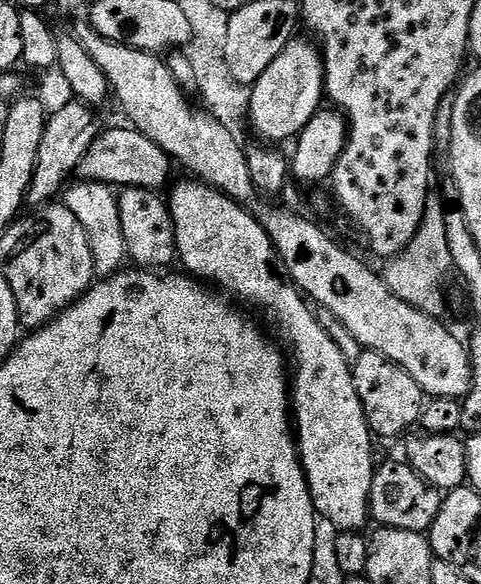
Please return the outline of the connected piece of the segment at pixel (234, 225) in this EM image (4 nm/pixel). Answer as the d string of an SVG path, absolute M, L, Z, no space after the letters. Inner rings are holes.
M187 181L191 182L179 182L175 187L170 187L172 190L169 209L171 224L175 229L175 253L178 261L183 261L183 266L187 269L184 271L188 275L204 283L212 282L207 283L212 287L220 286L215 288L232 299L240 298L251 306L260 306L263 309L264 316L279 333L278 341L285 350L287 345L286 353L293 367L293 377L289 382L289 402L293 407L293 433L299 451L299 463L303 465L307 477L315 513L322 521L324 518L329 525L336 526L336 531L362 531L363 525L371 518L371 489L377 461L375 462L375 454L371 451L373 435L365 420L365 412L361 408L361 396L357 396L357 388L353 384L352 363L349 358L347 362L342 348L331 339L330 332L315 319L316 311L309 305L308 299L281 273L279 254L275 250L275 245L250 209L234 202L229 195L214 190L206 182Z

